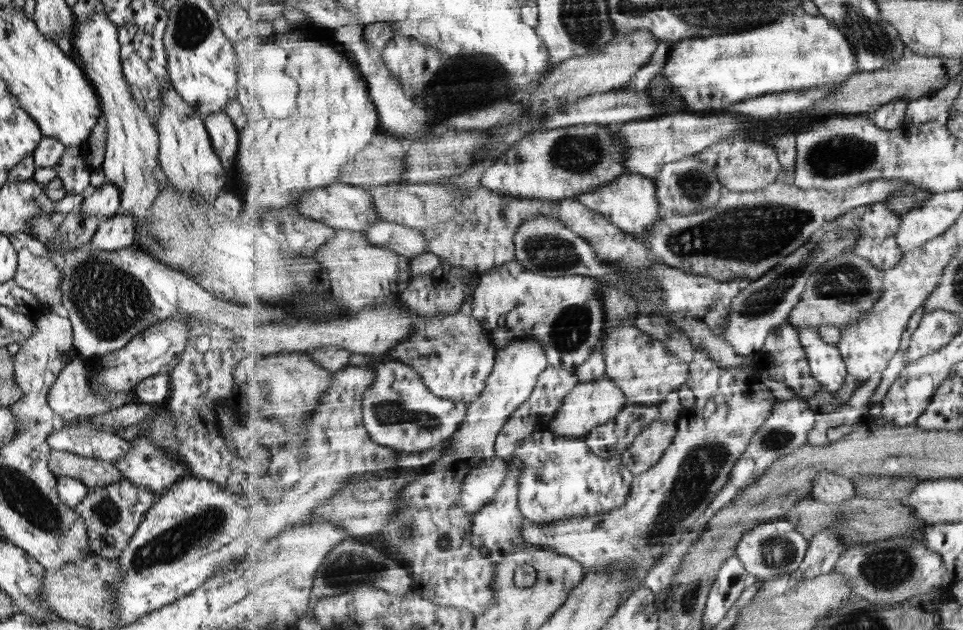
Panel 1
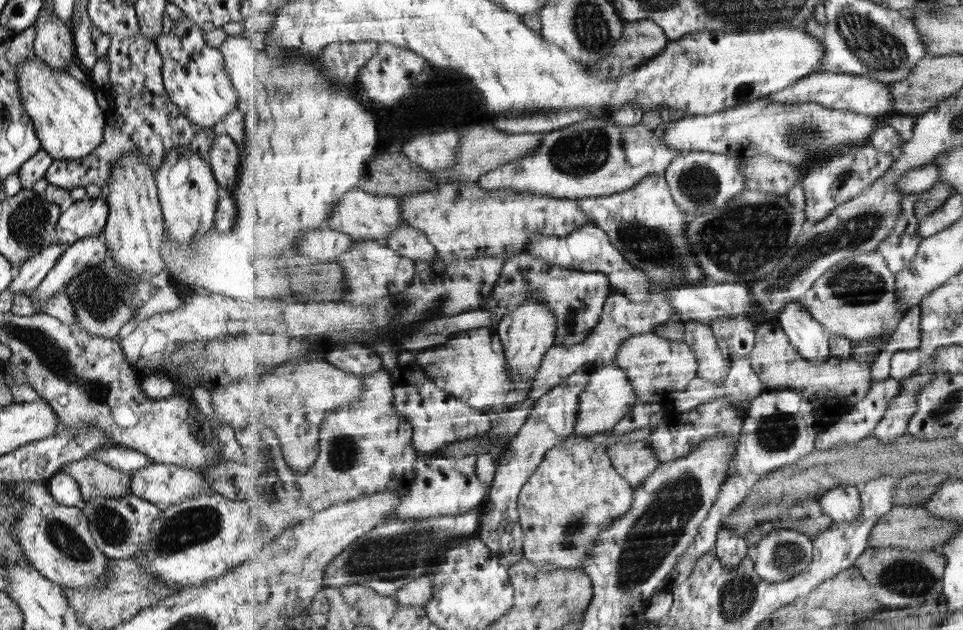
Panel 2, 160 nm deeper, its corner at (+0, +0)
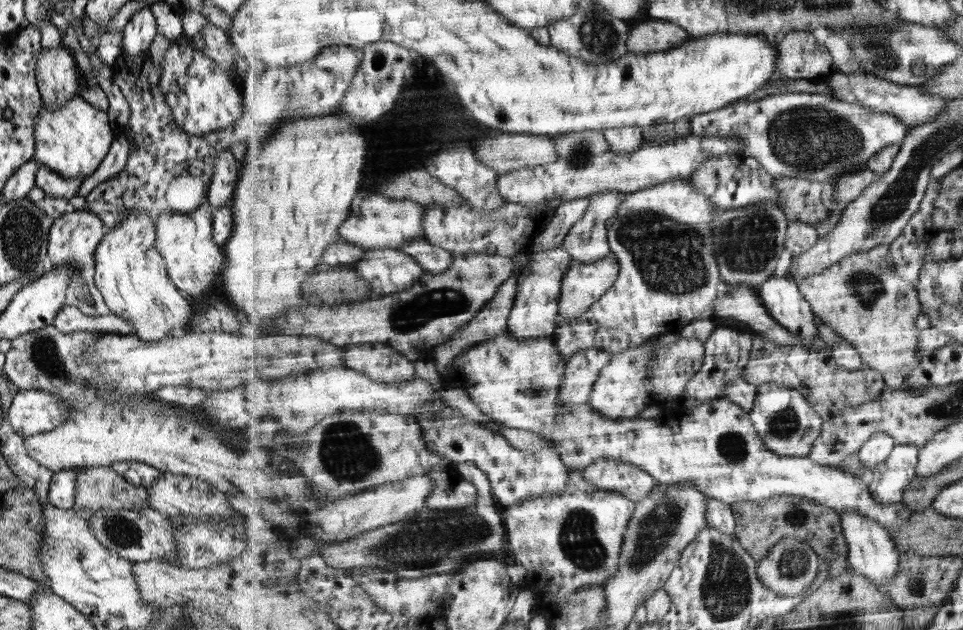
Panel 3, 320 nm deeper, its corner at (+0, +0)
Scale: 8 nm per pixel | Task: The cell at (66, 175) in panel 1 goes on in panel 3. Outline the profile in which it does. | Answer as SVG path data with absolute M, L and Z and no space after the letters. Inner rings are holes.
M122 135L114 136L109 152L102 159L96 171L86 177L79 189L75 192L76 196L85 197L99 182L104 182L121 172L126 165L129 146Z

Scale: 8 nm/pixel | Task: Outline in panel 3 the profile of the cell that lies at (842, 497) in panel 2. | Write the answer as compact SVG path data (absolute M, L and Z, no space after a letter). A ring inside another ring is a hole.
M843 512L842 525L850 548L848 556L850 566L857 572L864 574L879 588L884 582L892 582L894 576L900 572L901 552L890 537L888 530L858 512Z

